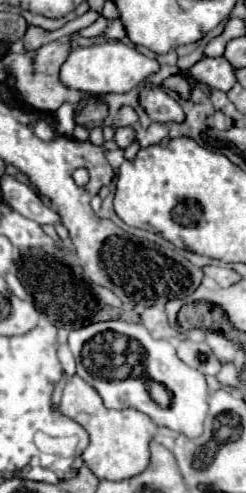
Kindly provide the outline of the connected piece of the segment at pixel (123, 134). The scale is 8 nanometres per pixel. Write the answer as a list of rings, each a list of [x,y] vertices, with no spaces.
[[[119,128],[117,132],[115,132],[115,142],[119,144],[119,148],[127,148],[131,142],[135,142],[137,140],[137,132],[133,130],[133,128]]]

